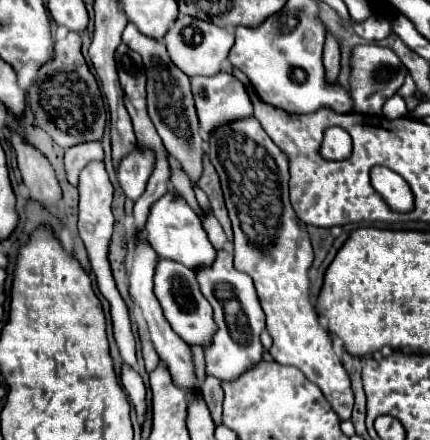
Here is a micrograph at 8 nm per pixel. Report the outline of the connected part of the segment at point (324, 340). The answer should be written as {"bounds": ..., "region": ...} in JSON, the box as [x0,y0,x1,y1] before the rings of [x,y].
{"bounds":[209,117,353,421],"region":[[[255,117],[239,119],[237,123],[219,127],[209,139],[209,159],[221,177],[221,187],[225,195],[225,203],[229,209],[229,219],[233,221],[235,231],[235,269],[247,273],[257,289],[261,307],[267,315],[267,331],[273,337],[273,347],[269,353],[277,363],[293,365],[301,369],[307,379],[311,379],[331,403],[341,421],[351,417],[353,409],[353,391],[351,381],[341,365],[339,357],[333,351],[333,343],[329,333],[319,325],[319,317],[315,305],[309,299],[309,267],[313,265],[315,253],[311,247],[311,239],[307,233],[307,225],[295,215],[289,203],[289,159],[287,155],[269,139],[263,127]]]}

